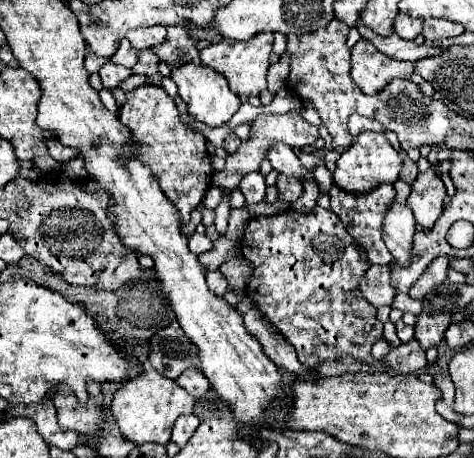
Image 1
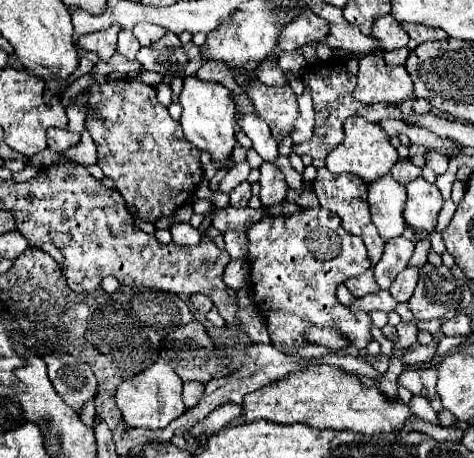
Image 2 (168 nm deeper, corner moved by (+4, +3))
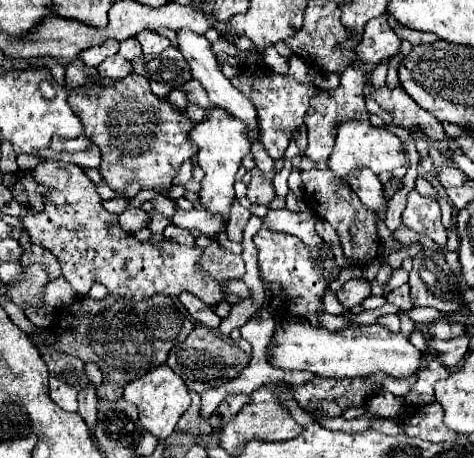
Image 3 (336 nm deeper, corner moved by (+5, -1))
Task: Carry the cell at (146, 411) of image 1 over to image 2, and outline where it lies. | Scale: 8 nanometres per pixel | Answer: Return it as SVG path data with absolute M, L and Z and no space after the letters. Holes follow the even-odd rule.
M159 360L151 368L143 370L141 374L135 374L133 378L121 382L121 386L115 392L115 404L127 426L159 430L187 410L181 400L181 386L183 380L173 372L173 368Z

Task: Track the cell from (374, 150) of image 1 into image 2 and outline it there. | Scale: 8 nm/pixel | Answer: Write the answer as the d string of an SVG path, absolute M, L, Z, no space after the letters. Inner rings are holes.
M347 118L345 120L345 138L343 142L327 156L327 168L333 174L357 174L361 176L365 182L375 182L379 178L383 178L391 166L399 160L397 150L391 146L389 136L381 130L379 124L367 122L365 118Z

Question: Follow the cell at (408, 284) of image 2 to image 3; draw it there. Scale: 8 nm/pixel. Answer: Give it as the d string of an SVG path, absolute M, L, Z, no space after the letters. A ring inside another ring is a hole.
M402 284L400 288L392 290L386 298L390 304L398 306L400 310L412 310L414 304L412 304L412 298L410 298L410 290L408 290L408 284Z

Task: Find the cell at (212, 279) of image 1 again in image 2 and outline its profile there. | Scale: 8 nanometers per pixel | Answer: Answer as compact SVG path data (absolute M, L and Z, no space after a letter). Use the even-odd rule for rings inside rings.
M193 294L191 296L191 304L197 308L199 314L207 314L211 308L213 308L213 300L207 296L207 294Z

